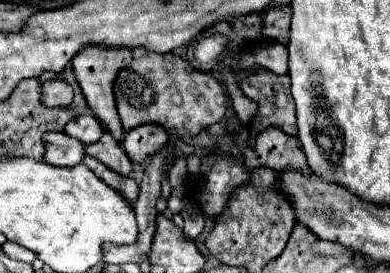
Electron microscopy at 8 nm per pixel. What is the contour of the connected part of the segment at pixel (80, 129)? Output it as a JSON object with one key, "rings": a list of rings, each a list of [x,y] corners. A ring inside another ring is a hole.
{"rings":[[[87,114],[87,116],[75,116],[73,120],[69,120],[65,126],[65,134],[81,140],[83,144],[93,144],[101,138],[103,128],[95,116]]]}

